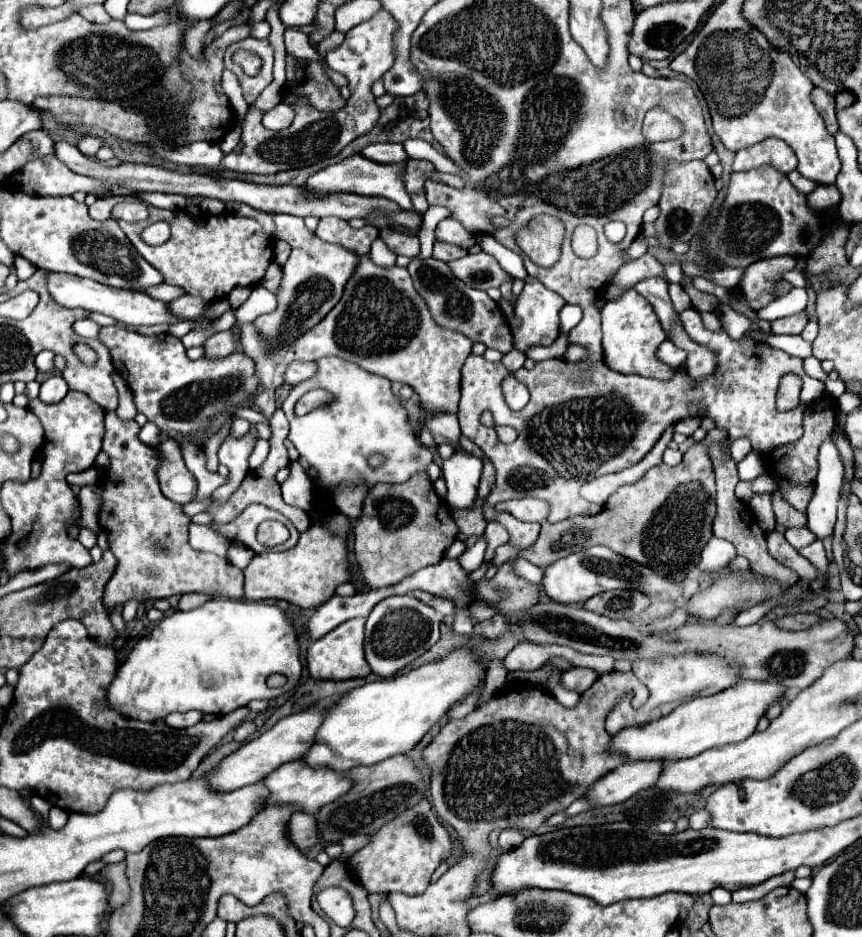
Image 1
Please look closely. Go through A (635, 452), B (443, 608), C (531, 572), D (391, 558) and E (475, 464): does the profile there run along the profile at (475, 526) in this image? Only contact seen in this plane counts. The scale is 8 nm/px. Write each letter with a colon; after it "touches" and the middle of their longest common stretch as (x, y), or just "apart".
A: touches (482, 514)
B: apart
C: apart
D: touches (453, 521)
E: touches (460, 508)

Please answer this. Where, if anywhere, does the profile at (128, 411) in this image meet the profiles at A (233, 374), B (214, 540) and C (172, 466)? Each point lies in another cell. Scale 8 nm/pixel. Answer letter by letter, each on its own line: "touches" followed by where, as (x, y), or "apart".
A: touches (129, 389)
B: apart
C: apart

